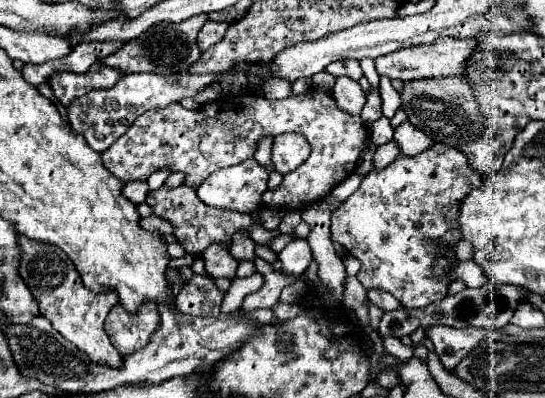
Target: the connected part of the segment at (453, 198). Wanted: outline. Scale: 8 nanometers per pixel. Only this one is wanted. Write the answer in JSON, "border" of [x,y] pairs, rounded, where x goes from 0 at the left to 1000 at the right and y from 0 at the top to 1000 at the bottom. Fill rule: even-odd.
{"border":[[[796,362],[796,367],[793,367],[793,372],[789,372],[789,377],[782,377],[782,382],[774,382],[774,387],[767,387],[767,392],[760,392],[760,397],[745,397],[745,392],[730,392],[730,397],[727,397],[727,402],[723,402],[723,407],[719,407],[719,412],[716,412],[716,417],[708,417],[708,422],[701,422],[701,427],[683,427],[683,432],[679,432],[679,437],[675,437],[675,442],[668,442],[668,447],[664,447],[664,462],[661,462],[661,472],[657,472],[657,477],[653,477],[653,482],[650,482],[650,487],[646,487],[646,492],[642,492],[642,497],[639,497],[639,503],[635,503],[635,508],[631,508],[631,513],[628,513],[628,518],[624,518],[624,523],[620,523],[620,528],[613,528],[613,533],[609,533],[609,603],[613,603],[613,608],[620,608],[620,613],[628,613],[628,618],[631,618],[631,623],[635,623],[635,628],[639,628],[639,633],[642,633],[642,638],[646,638],[646,643],[650,643],[650,648],[657,648],[657,653],[661,653],[661,663],[664,663],[664,668],[661,668],[661,683],[657,683],[657,688],[653,688],[653,698],[657,698],[657,704],[661,704],[661,714],[664,714],[664,719],[668,719],[668,724],[672,724],[672,729],[683,729],[683,724],[686,724],[686,729],[705,729],[705,734],[716,734],[716,739],[719,739],[719,744],[723,744],[723,749],[730,749],[730,754],[734,754],[734,759],[738,759],[738,769],[741,769],[741,774],[778,774],[778,769],[785,769],[785,764],[793,764],[793,759],[800,759],[800,754],[807,754],[807,749],[818,749],[818,739],[822,739],[822,709],[829,709],[829,698],[826,698],[826,693],[800,693],[800,688],[796,688],[796,663],[800,663],[800,653],[804,653],[804,648],[822,648],[822,653],[837,653],[837,643],[833,643],[833,633],[829,633],[829,623],[833,623],[833,618],[837,618],[837,613],[840,613],[840,608],[844,608],[844,603],[848,603],[848,588],[844,588],[844,573],[840,573],[840,563],[837,563],[837,548],[840,548],[840,523],[844,523],[844,508],[848,508],[848,503],[851,503],[851,497],[855,497],[855,492],[859,492],[859,482],[862,482],[862,477],[866,477],[866,472],[873,472],[873,467],[877,467],[877,462],[881,462],[881,442],[866,442],[866,437],[870,437],[870,427],[859,427],[859,407],[855,407],[855,402],[851,402],[851,387],[844,387],[844,382],[840,382],[840,377],[837,377],[837,372],[826,372],[826,367],[815,367],[815,362]],[[785,608],[793,608],[793,623],[796,623],[796,628],[793,628],[793,638],[789,638],[789,648],[785,648]]]}

